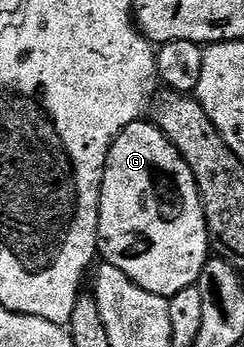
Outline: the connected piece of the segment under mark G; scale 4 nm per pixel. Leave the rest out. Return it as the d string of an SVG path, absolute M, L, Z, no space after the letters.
M142 118L127 126L119 138L115 138L105 163L97 231L100 259L123 270L123 274L127 274L127 278L131 278L143 290L168 298L179 294L179 290L196 285L205 261L210 259L209 248L209 227L205 221L201 195L191 174L191 166L187 166L183 154L179 154L172 142L157 129L157 125L148 119Z

